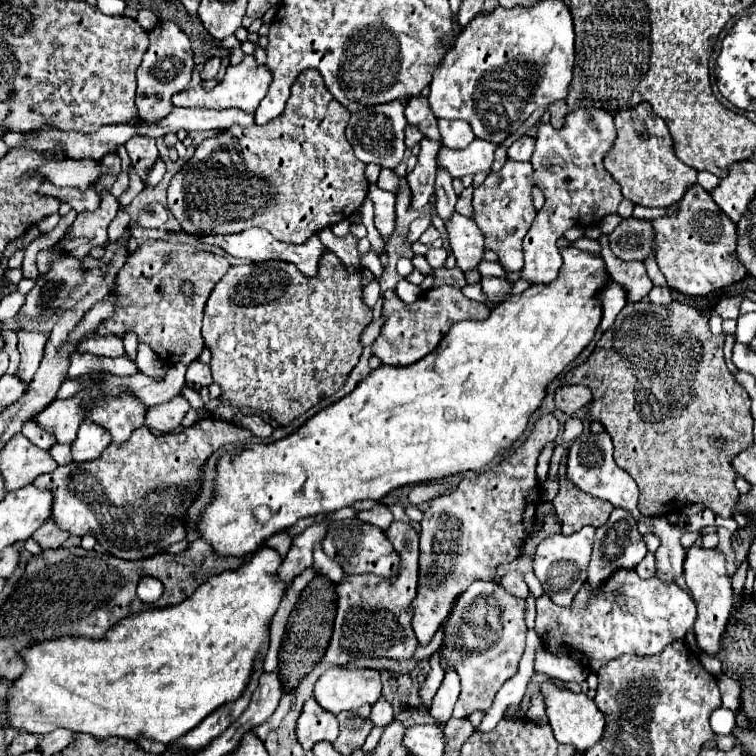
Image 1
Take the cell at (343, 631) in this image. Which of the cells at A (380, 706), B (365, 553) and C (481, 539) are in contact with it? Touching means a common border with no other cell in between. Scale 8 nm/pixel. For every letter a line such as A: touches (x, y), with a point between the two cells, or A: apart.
A: apart
B: touches (378, 574)
C: touches (416, 592)

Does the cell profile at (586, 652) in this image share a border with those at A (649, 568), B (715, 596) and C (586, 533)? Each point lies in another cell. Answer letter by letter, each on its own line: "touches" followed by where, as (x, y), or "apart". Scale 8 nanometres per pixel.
A: touches (640, 576)
B: touches (696, 609)
C: touches (560, 604)

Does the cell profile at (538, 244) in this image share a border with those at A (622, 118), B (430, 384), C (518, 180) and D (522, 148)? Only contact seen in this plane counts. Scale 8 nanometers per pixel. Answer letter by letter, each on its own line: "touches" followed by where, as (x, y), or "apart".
A: touches (605, 157)
B: touches (558, 272)
C: touches (523, 239)
D: touches (534, 148)

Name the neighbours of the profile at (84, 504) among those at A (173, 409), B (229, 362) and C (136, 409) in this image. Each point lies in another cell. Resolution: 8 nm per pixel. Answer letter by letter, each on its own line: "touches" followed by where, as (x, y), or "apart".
A: touches (157, 429)
B: touches (221, 418)
C: touches (127, 439)

